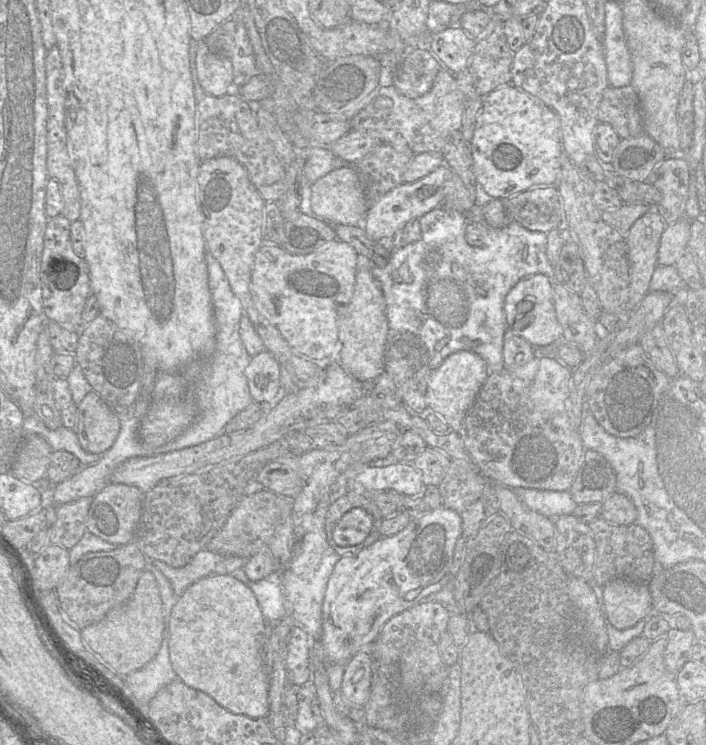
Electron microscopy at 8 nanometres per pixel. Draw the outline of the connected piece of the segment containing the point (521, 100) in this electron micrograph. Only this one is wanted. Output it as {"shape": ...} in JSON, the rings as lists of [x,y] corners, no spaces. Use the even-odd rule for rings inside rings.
{"shape":[[[512,83],[498,86],[483,98],[476,128],[471,139],[473,170],[481,189],[493,198],[505,199],[537,184],[558,184],[565,155],[562,128],[558,114],[541,99]]]}

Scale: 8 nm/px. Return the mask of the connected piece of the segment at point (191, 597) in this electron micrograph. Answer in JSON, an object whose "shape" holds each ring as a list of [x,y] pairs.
{"shape":[[[211,575],[190,585],[173,606],[169,658],[177,679],[189,687],[208,694],[232,713],[265,718],[269,706],[263,644],[269,633],[253,592],[231,575]]]}

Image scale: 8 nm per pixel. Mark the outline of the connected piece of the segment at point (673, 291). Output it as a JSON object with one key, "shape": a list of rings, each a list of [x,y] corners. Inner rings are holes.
{"shape":[[[657,264],[650,284],[649,291],[667,292],[673,297],[673,304],[684,306],[687,300],[688,288],[681,278],[676,265]]]}

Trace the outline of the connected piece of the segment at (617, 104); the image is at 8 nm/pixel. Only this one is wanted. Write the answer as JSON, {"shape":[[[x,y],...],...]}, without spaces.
{"shape":[[[630,84],[608,86],[598,106],[598,120],[610,124],[621,139],[643,134],[640,100],[635,89]]]}

